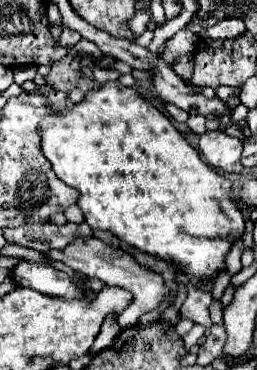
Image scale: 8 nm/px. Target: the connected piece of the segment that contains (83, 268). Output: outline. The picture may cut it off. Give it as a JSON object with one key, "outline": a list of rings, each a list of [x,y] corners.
{"outline":[[[75,236],[75,240],[67,248],[57,250],[57,252],[49,252],[49,256],[51,256],[51,260],[59,260],[89,278],[99,278],[107,286],[117,286],[117,288],[129,290],[133,294],[133,300],[117,318],[121,328],[131,328],[133,324],[139,322],[139,316],[151,312],[153,308],[157,308],[161,304],[161,300],[167,298],[167,288],[165,288],[163,278],[159,274],[149,272],[147,268],[139,266],[133,256],[129,256],[127,252],[123,252],[117,246],[109,246],[109,244],[101,242],[95,236]]]}

